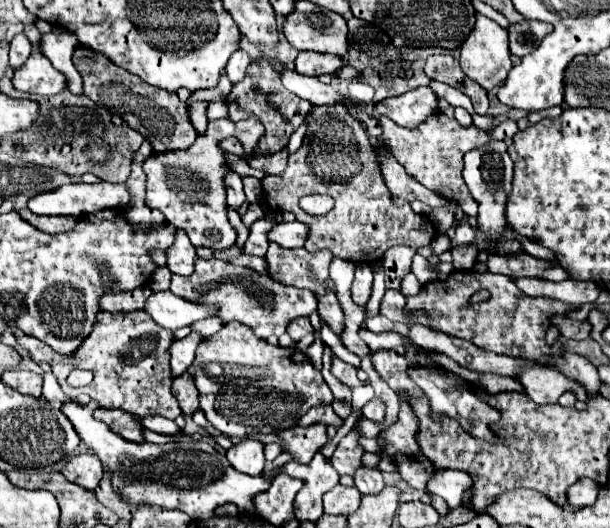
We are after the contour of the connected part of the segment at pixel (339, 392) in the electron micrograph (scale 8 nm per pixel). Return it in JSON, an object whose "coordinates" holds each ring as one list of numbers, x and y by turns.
{"coordinates":[[324,352,324,368,322,368,322,376,326,380,326,384,330,386,332,394,334,394,334,402,332,408,340,418,348,418,352,412,352,390,348,386,344,386,340,380,336,380,330,372,330,360,332,356,328,352]]}

